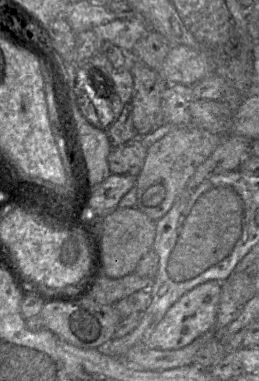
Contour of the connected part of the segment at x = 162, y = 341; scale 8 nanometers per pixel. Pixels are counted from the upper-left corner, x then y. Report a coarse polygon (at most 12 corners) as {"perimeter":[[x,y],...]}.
{"perimeter":[[221,282],[182,295],[145,342],[177,350],[215,326]]}

